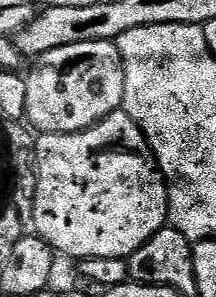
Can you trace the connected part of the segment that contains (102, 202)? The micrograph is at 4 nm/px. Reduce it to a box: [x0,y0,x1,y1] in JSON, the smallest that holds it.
[31,111,168,259]

